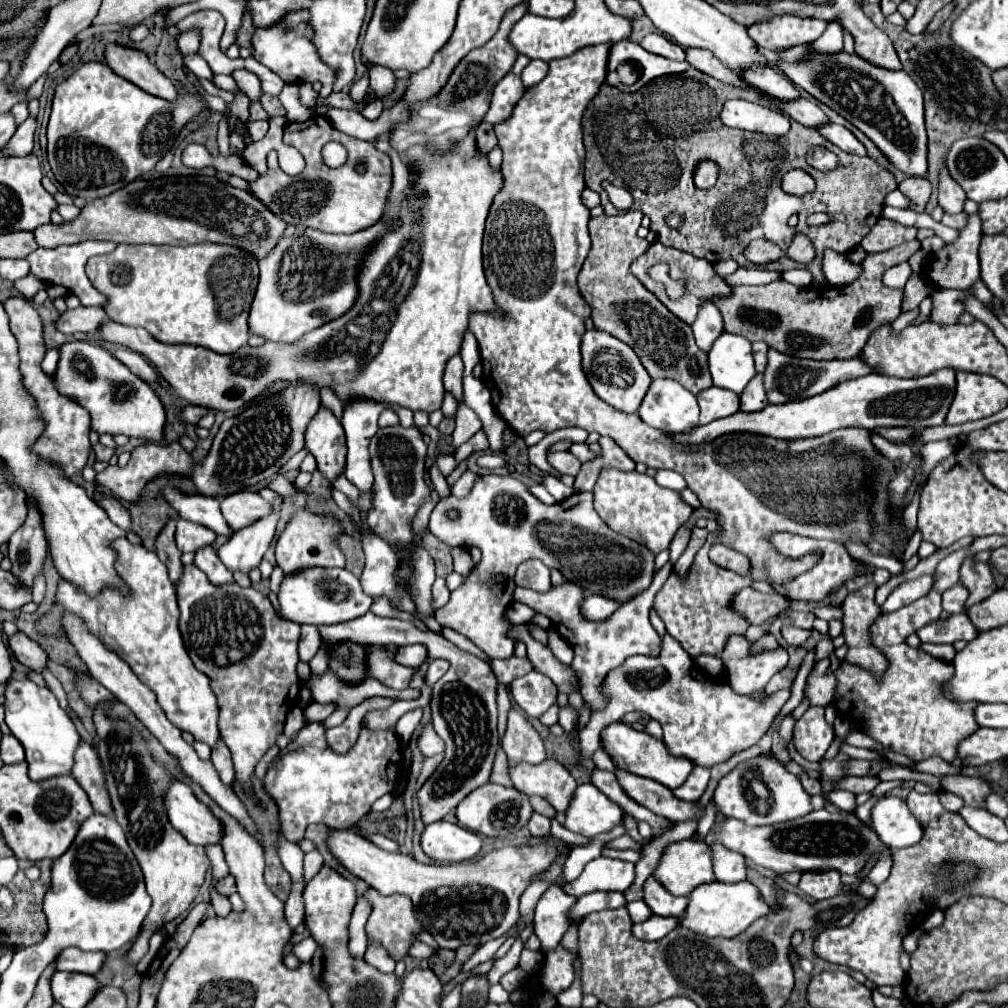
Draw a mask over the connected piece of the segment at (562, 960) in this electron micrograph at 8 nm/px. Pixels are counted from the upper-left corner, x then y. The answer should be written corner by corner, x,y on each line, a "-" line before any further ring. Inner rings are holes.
560,945
556,947
556,951
546,953
544,965
540,969
542,987
552,991
554,995
558,995
566,987
570,987
570,983
574,981
574,967
572,967
574,959
576,957
572,953
568,953
566,949
562,949

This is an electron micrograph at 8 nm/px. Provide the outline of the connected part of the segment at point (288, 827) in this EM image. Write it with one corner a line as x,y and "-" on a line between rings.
310,723
306,729
302,729
294,741
288,743
288,747
280,749
280,755
276,763
272,763
262,779
264,791
274,799
278,805
278,821
280,829
286,839
292,843
300,841
304,837
308,823
324,823
326,827
340,827
350,829
354,827
372,807
376,799
380,799
384,793
392,793
392,783
402,775
402,753
400,753
400,765
392,761
392,753
400,751
400,743
394,731
370,731
360,729
360,737
350,749
350,753
340,755
334,753
326,745
326,727
320,723

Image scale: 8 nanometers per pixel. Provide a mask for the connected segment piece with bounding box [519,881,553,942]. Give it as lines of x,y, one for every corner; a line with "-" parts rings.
535,881
531,883
520,898
519,912
526,920
526,927
519,938
525,942
533,933
534,910
540,897
552,883

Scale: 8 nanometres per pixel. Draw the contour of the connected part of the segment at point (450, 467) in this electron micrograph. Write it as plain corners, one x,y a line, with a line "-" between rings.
437,452
437,463
444,477
448,476
455,469
455,459
450,452
445,455

